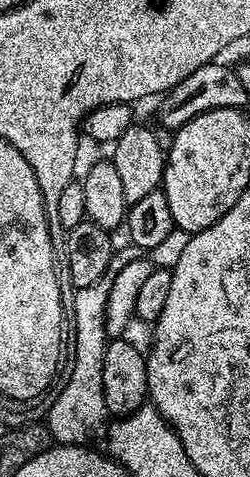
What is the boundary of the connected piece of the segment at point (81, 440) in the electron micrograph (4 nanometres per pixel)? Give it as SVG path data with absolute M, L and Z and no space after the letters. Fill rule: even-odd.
M131 242L120 245L113 251L109 265L102 278L90 286L80 287L73 291L70 300L74 334L73 366L69 380L58 398L53 402L46 415L46 423L55 443L67 447L84 446L92 442L100 430L105 429L108 411L105 408L105 392L102 390L102 362L109 334L105 326L106 300L109 297L113 280L128 262L138 261L145 257L146 250L134 246Z

